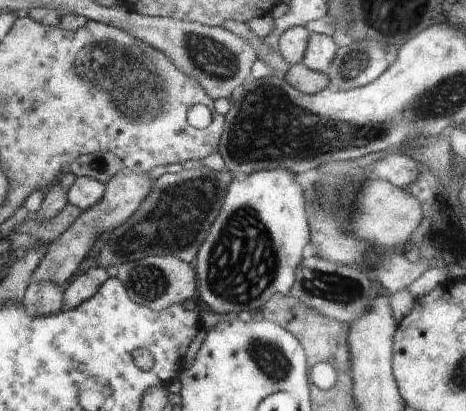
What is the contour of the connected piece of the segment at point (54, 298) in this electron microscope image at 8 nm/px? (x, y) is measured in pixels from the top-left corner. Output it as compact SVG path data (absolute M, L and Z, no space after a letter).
M49 281L31 283L22 302L33 317L50 315L60 310L63 291L62 287Z

